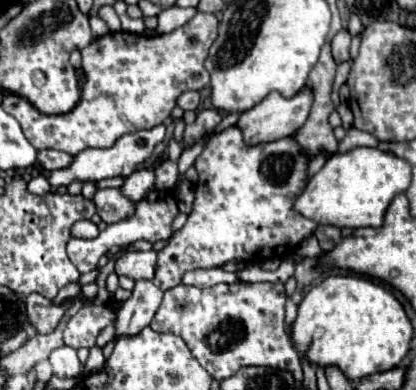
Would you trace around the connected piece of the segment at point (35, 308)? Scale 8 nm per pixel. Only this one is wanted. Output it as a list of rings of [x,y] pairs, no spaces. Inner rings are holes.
[[[33,292],[33,294],[27,296],[25,304],[27,304],[27,318],[29,318],[31,326],[35,326],[37,332],[47,334],[47,332],[51,332],[59,324],[63,312],[67,310],[67,306],[71,302],[63,302],[61,306],[55,306],[45,296],[39,296],[37,292]]]

